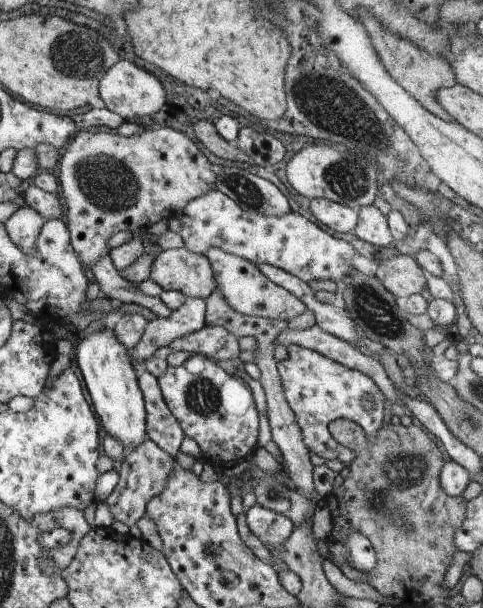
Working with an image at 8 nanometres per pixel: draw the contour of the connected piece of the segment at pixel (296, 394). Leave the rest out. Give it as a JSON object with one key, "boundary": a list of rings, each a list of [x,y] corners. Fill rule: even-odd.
{"boundary":[[[297,344],[288,346],[287,359],[277,363],[283,392],[291,410],[297,415],[304,443],[311,452],[325,460],[340,460],[343,464],[357,459],[357,452],[337,443],[329,430],[329,423],[337,418],[350,418],[362,426],[363,434],[377,438],[383,426],[383,393],[378,383],[364,372],[346,367],[343,363],[319,354],[317,350],[301,348]],[[363,396],[371,396],[373,404],[369,410],[363,408]]]}

